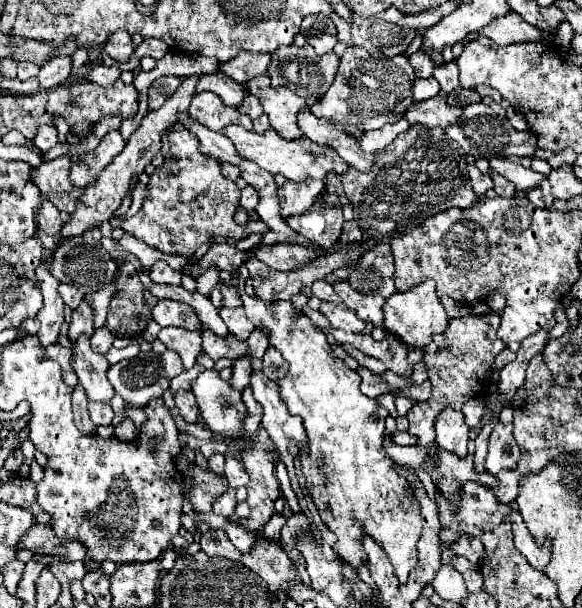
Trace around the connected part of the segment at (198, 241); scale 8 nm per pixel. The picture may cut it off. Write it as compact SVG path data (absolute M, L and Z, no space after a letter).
M175 122L175 126L169 130L169 152L165 156L165 164L155 168L147 186L151 200L145 200L133 218L125 218L121 228L165 254L189 258L213 236L241 240L249 234L265 234L269 230L261 220L247 224L235 222L237 200L241 196L237 184L221 174L219 162L199 154L195 138L191 138L191 132L179 122Z

